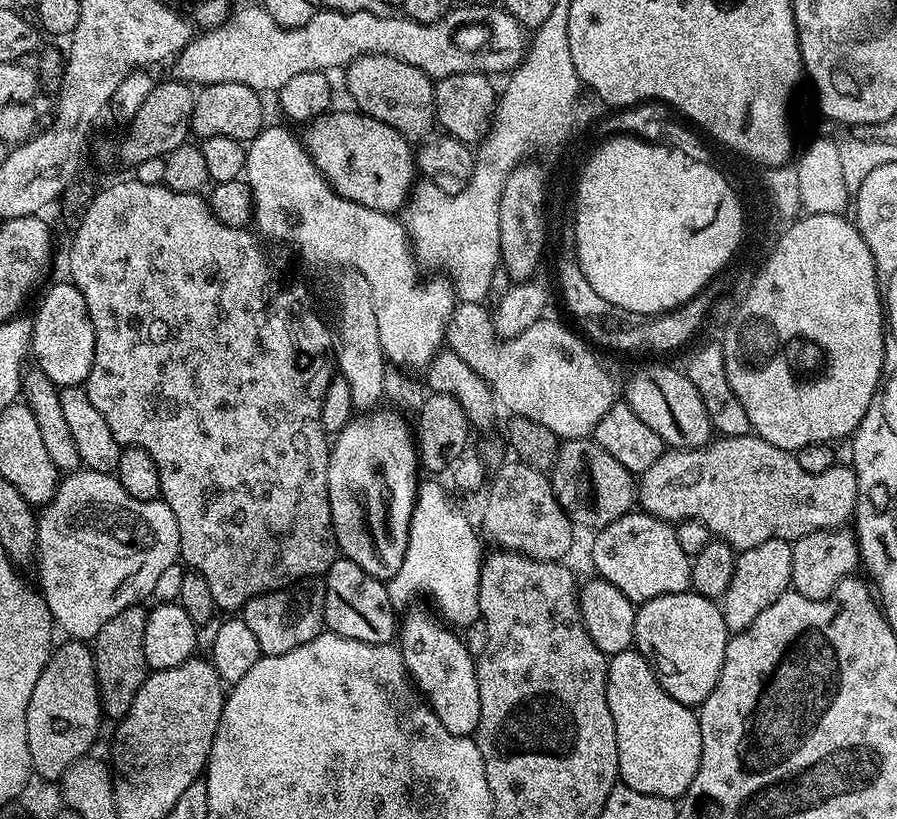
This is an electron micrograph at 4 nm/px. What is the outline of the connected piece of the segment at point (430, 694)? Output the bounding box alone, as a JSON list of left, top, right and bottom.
[398,608,481,735]

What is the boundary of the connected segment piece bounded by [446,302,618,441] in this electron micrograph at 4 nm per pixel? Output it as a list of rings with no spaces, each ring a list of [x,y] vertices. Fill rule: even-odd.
[[[457,303],[448,319],[447,347],[461,356],[466,366],[475,370],[492,387],[492,395],[496,397],[499,407],[503,411],[505,408],[505,413],[530,418],[530,422],[538,422],[549,430],[554,430],[554,434],[560,437],[561,441],[591,437],[598,422],[602,422],[606,410],[610,410],[618,400],[618,388],[616,392],[612,385],[612,376],[600,365],[599,358],[570,329],[563,328],[558,321],[551,318],[534,322],[530,330],[518,334],[513,340],[492,338],[495,336],[492,317],[483,303]]]

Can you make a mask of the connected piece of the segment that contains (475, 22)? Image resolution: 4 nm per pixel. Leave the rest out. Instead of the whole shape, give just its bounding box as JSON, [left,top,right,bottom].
[175,6,526,94]

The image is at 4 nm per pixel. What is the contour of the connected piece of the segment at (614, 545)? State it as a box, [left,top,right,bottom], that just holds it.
[592,510,692,606]

